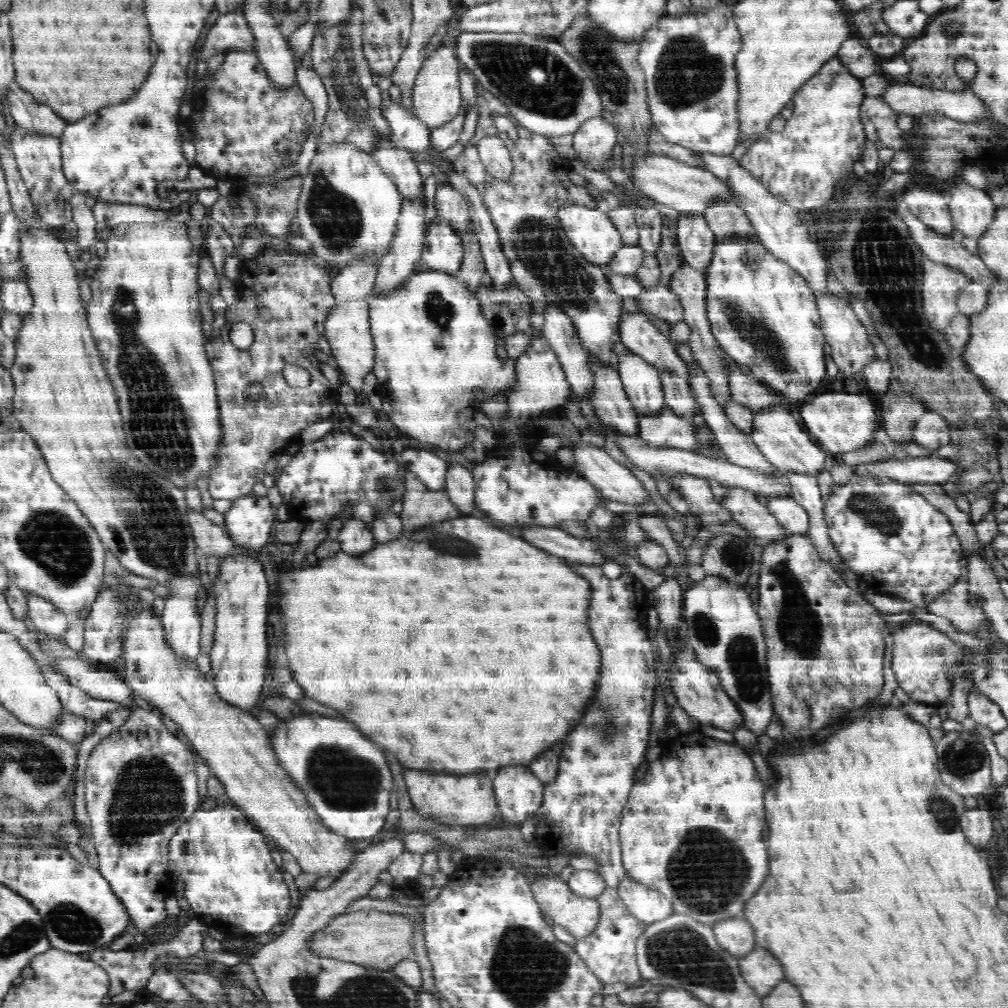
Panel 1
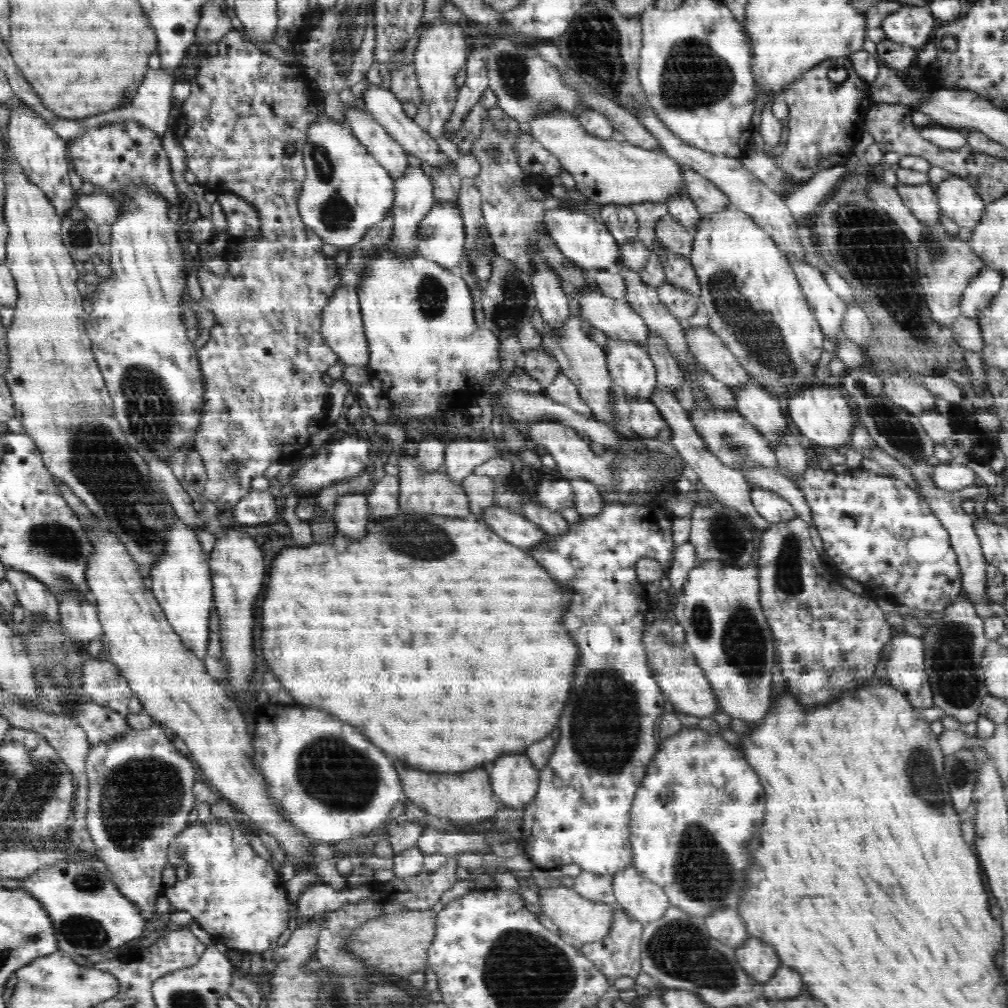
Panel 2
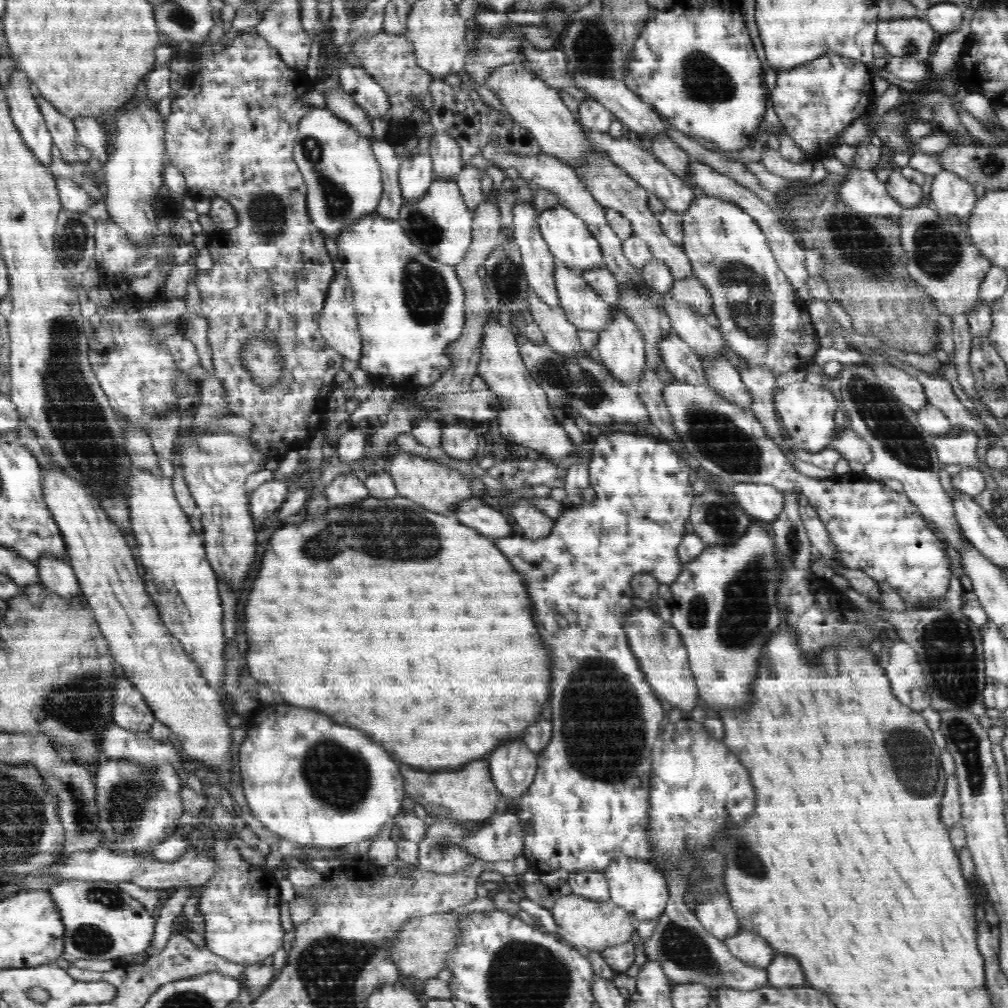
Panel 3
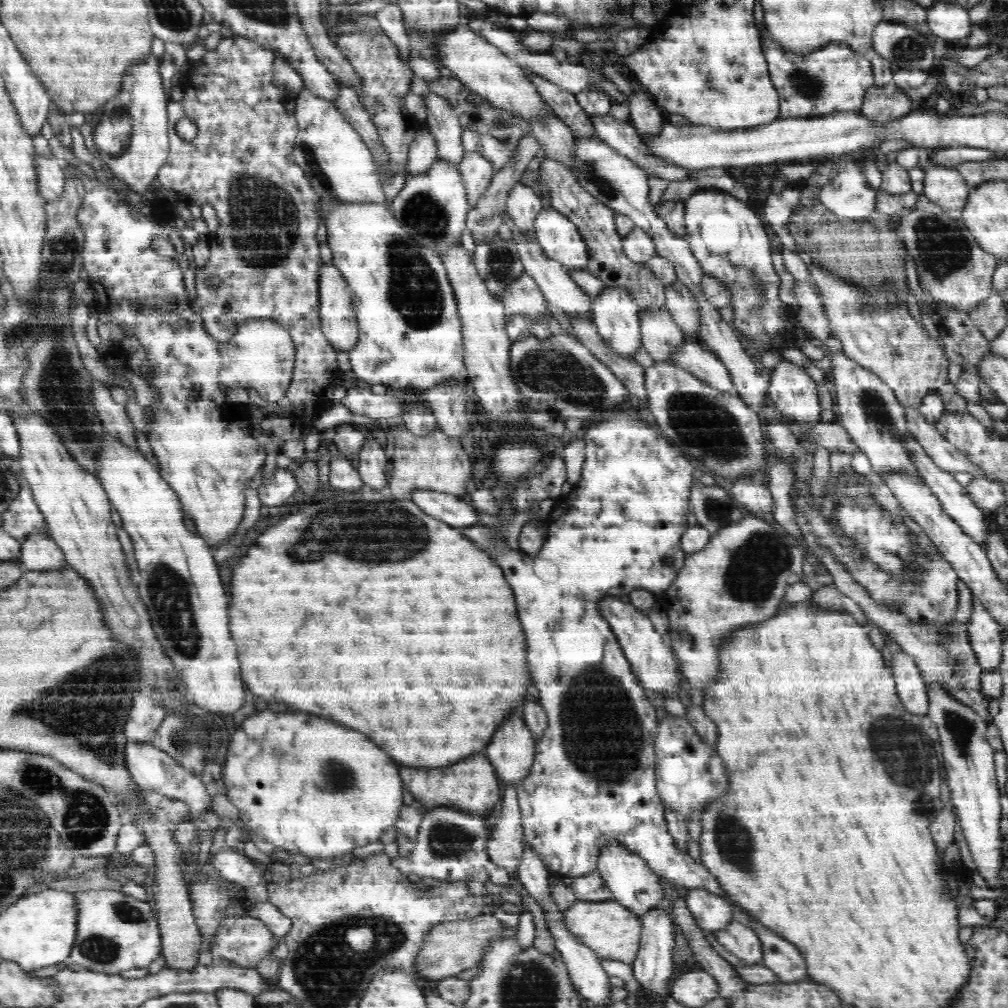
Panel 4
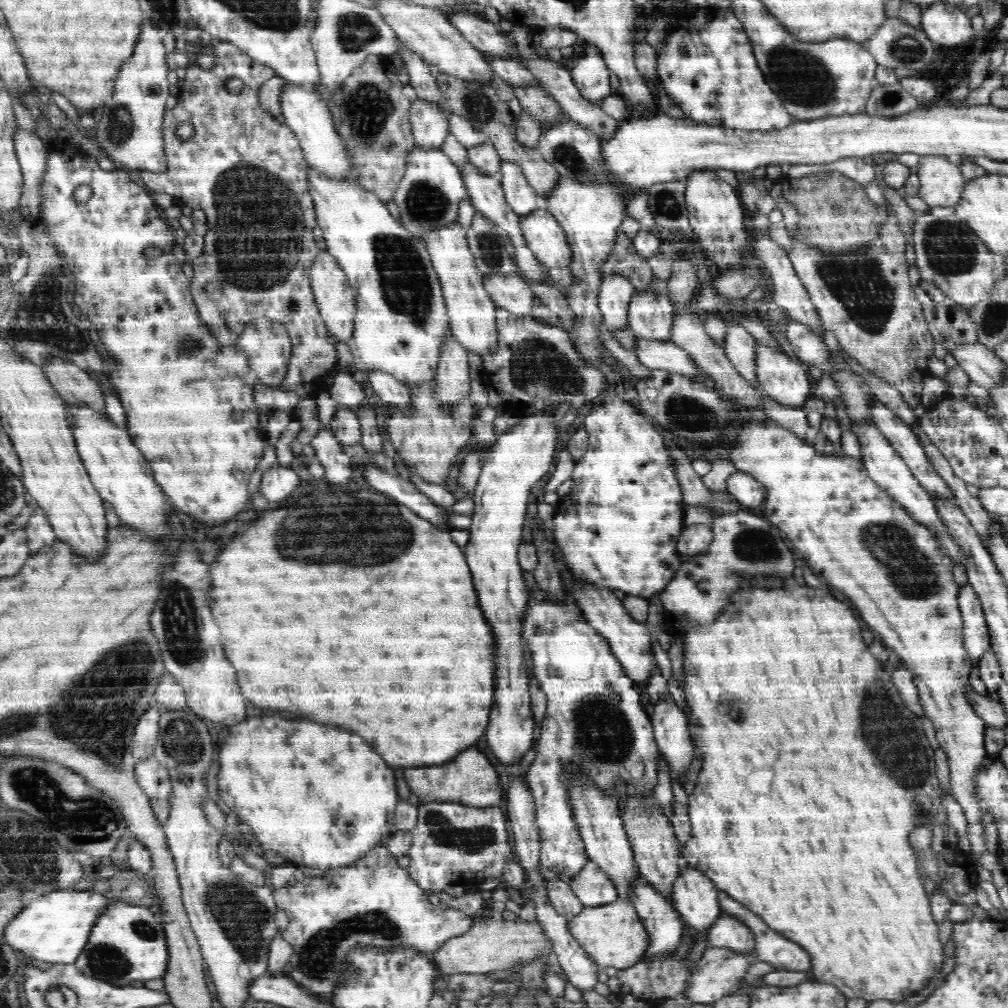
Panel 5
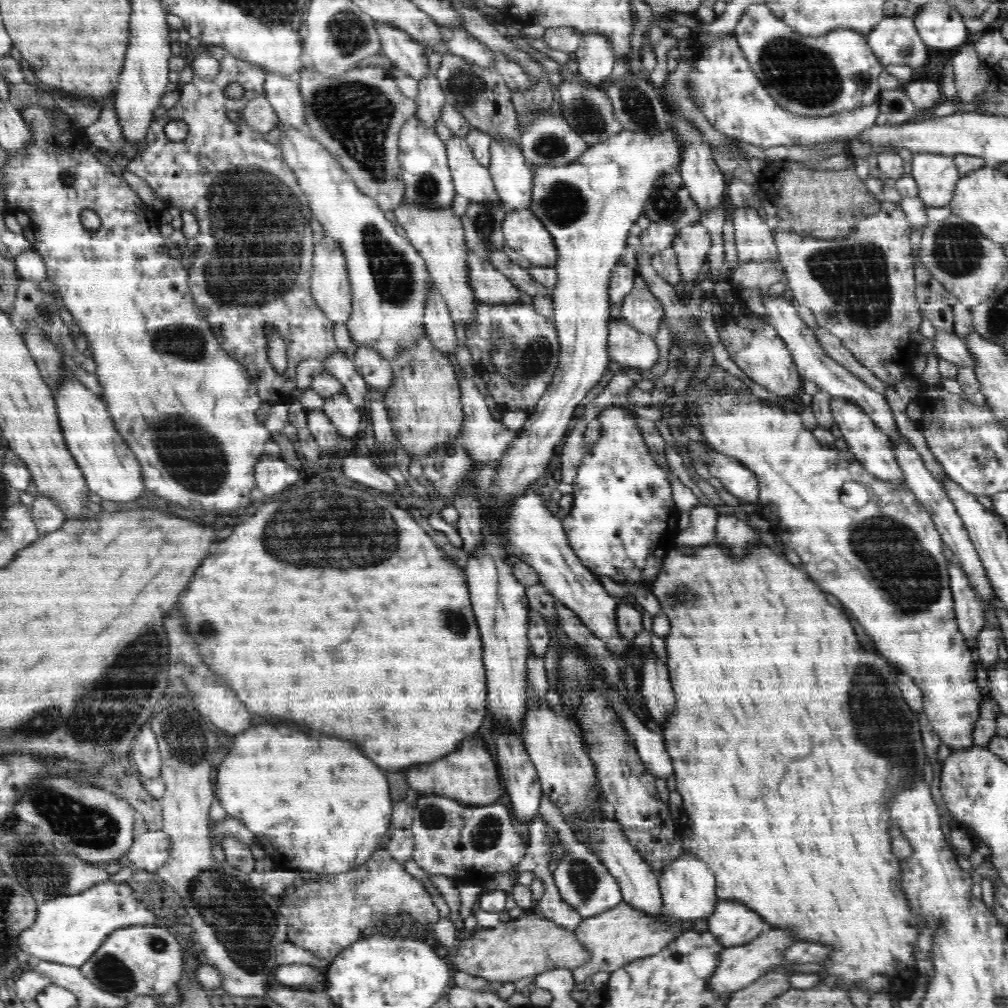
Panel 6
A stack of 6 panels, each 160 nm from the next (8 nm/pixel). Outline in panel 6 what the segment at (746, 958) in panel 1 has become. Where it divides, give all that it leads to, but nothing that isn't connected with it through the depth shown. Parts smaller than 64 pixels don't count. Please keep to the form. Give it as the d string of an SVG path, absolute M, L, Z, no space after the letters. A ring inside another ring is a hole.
M719 899L715 911L707 918L708 930L725 947L743 946L770 926L760 915L742 903Z

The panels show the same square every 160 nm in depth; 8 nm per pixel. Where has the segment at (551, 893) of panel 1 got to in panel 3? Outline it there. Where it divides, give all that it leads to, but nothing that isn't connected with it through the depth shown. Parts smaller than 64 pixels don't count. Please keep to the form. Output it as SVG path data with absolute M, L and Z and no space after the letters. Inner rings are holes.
M574 893L571 895L556 895L551 912L563 940L567 940L569 944L573 944L576 948L585 946L590 951L595 950L599 953L610 945L631 940L632 932L637 929L632 924L632 919L628 915L629 912L611 899L602 902L593 901Z

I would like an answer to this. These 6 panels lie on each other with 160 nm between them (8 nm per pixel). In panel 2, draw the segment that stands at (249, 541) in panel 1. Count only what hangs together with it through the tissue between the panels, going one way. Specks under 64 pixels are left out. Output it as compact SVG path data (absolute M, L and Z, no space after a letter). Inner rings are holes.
M252 489L234 506L234 518L246 526L264 524L268 520L276 521L276 499L270 491Z

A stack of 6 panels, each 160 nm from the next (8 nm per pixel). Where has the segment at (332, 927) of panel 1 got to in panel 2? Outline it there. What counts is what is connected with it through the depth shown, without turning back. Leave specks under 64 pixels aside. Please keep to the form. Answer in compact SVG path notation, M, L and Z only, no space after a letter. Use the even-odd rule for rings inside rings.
M407 910L374 917L358 925L345 938L345 950L365 966L387 975L405 978L414 972L423 972L428 967L428 946L436 933L435 916L436 913L429 910Z

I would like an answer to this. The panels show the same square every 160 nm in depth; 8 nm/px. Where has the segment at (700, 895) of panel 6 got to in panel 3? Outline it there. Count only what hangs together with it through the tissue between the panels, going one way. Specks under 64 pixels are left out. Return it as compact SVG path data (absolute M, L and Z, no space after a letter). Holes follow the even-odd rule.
M718 895L700 902L695 916L716 938L726 939L738 934L740 924L728 897Z

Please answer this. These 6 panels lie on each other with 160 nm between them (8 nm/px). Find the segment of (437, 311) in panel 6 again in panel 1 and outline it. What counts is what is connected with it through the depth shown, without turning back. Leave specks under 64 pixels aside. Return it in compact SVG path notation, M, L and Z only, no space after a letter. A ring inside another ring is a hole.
M465 461L460 464L449 464L444 491L454 508L460 509L463 516L471 514L475 505L475 484L472 480L472 471Z

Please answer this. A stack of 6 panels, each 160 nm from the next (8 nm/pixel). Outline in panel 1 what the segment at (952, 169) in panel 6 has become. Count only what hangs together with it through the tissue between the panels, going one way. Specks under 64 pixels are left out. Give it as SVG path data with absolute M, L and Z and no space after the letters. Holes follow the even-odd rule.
M960 180L950 188L948 208L955 228L964 237L978 240L986 234L998 207L986 192Z

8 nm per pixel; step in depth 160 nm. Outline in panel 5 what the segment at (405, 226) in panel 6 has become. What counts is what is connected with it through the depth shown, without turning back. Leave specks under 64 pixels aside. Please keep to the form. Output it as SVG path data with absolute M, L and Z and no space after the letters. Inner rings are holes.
M456 222L442 230L430 232L420 239L431 254L432 265L435 266L442 285L452 336L456 337L460 346L466 350L488 356L494 354L499 348L499 333L495 323L498 307L484 288L483 274L475 264L466 231Z

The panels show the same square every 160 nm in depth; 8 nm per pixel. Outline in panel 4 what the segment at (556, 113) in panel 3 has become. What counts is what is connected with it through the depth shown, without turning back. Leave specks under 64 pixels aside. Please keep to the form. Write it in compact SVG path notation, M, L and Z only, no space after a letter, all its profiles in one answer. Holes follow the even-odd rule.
M461 20L460 24L444 34L442 48L438 50L438 57L442 59L443 71L452 70L454 77L461 80L468 88L488 99L492 106L510 111L513 115L522 116L525 120L532 118L546 118L554 116L554 111L548 101L542 97L534 81L528 77L528 71L511 57L506 56L499 48L484 40Z

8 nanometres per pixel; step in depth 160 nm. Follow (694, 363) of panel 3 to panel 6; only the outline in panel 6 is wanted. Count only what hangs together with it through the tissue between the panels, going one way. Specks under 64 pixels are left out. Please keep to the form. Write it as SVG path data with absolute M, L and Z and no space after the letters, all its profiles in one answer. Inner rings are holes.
M634 287L621 304L620 317L647 335L656 334L663 315L663 304L646 288Z

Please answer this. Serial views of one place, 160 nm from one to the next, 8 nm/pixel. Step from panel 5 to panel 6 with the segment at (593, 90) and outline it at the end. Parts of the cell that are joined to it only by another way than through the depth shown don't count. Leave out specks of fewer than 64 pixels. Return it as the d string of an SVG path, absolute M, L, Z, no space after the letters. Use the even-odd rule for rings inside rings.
M588 31L582 34L580 46L572 55L578 62L578 74L591 86L599 86L612 74L616 59L604 35Z

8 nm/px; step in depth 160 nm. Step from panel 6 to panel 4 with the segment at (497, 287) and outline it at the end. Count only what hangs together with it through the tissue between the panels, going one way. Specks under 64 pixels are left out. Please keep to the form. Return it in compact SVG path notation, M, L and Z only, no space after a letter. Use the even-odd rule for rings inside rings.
M526 273L508 285L500 299L507 316L524 314L535 321L544 315L552 315L538 285Z

